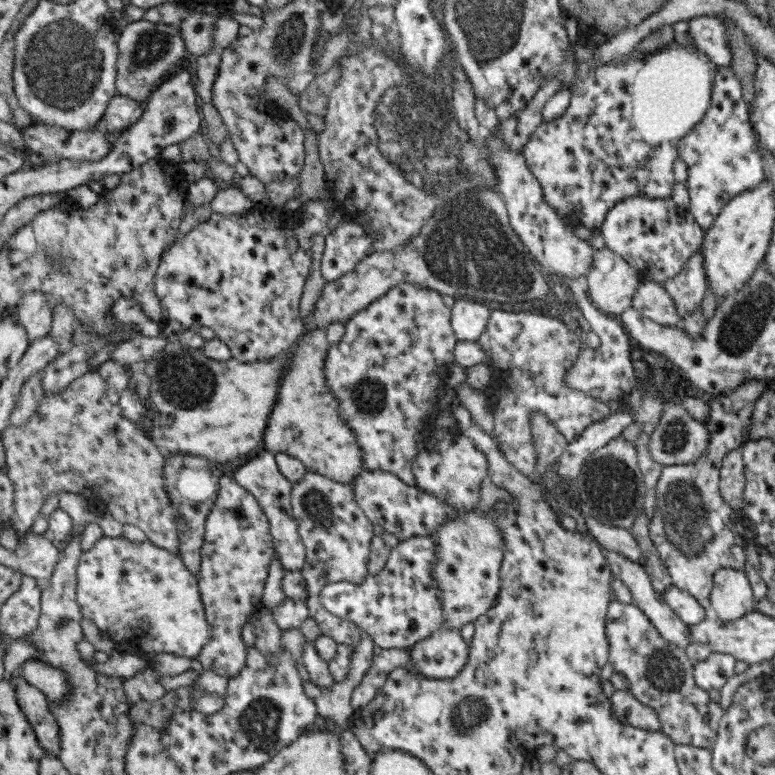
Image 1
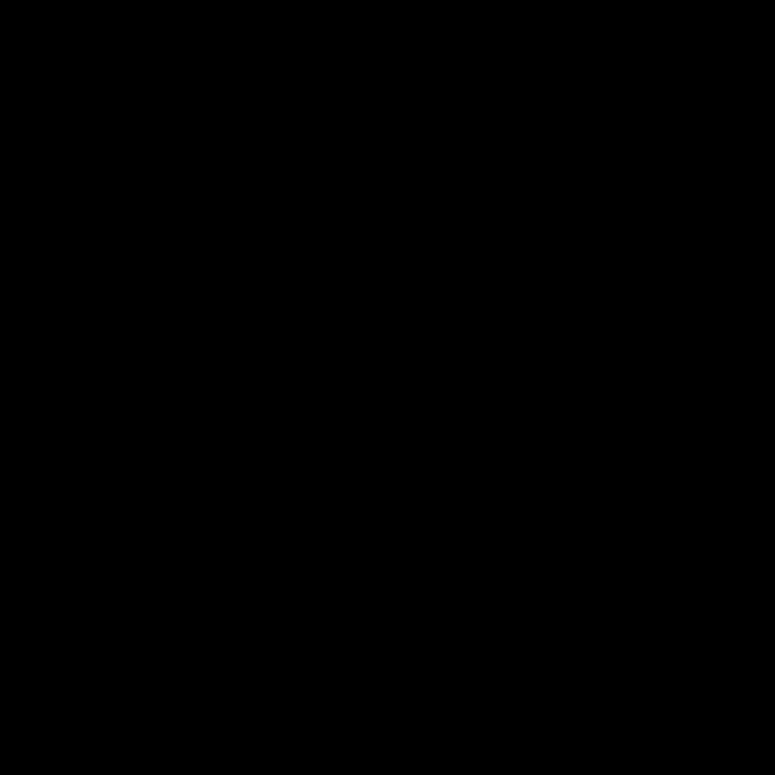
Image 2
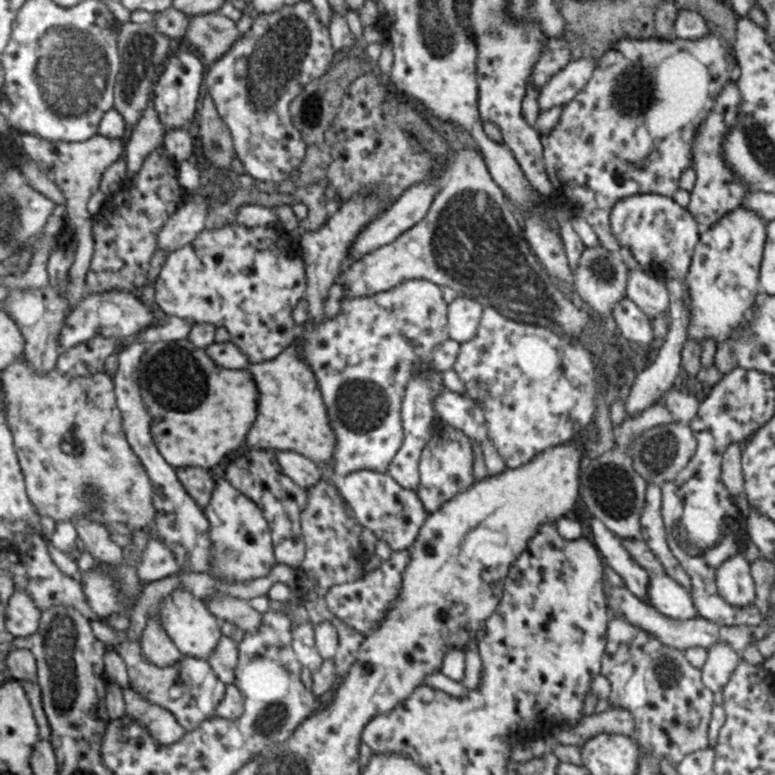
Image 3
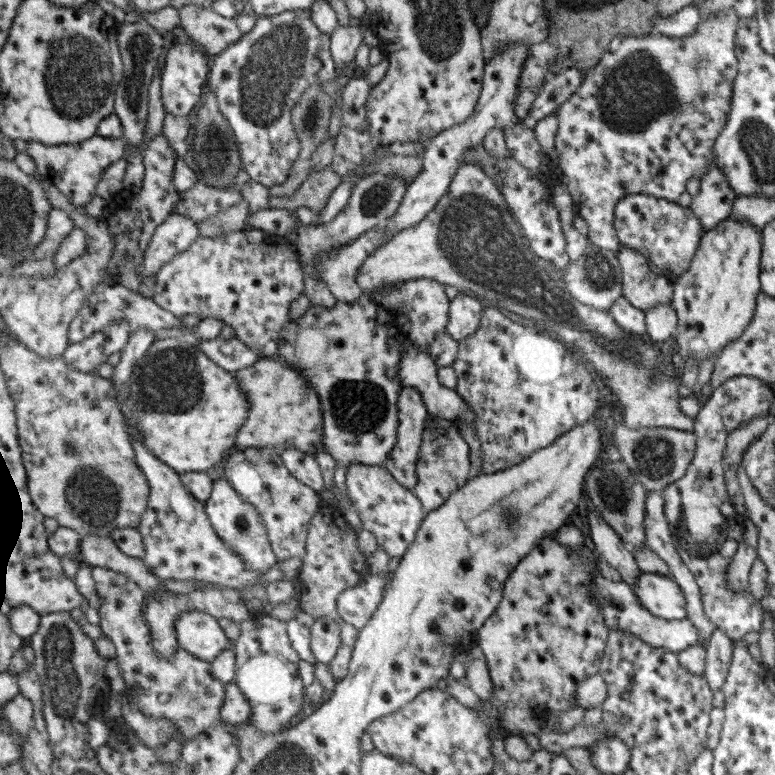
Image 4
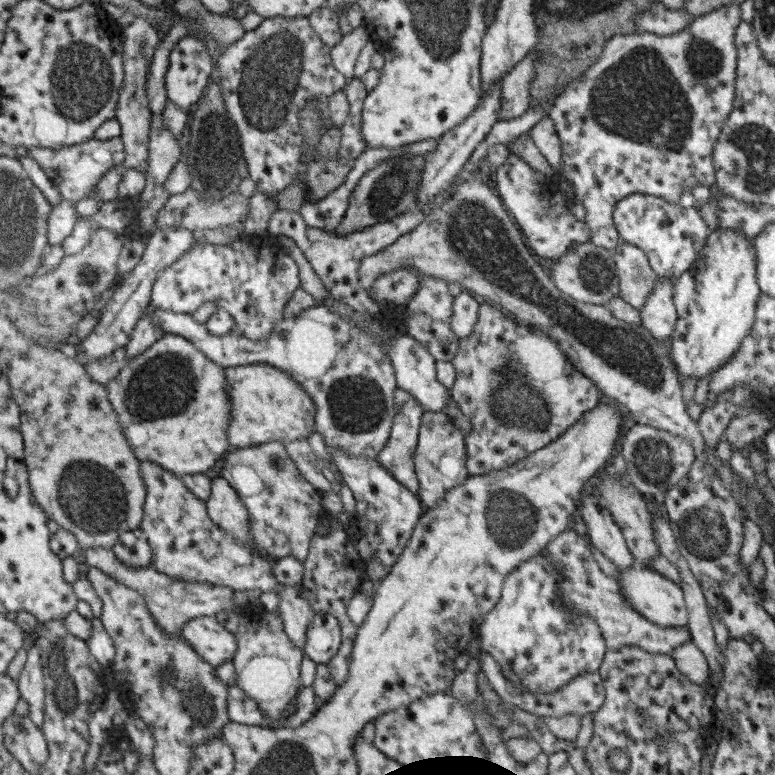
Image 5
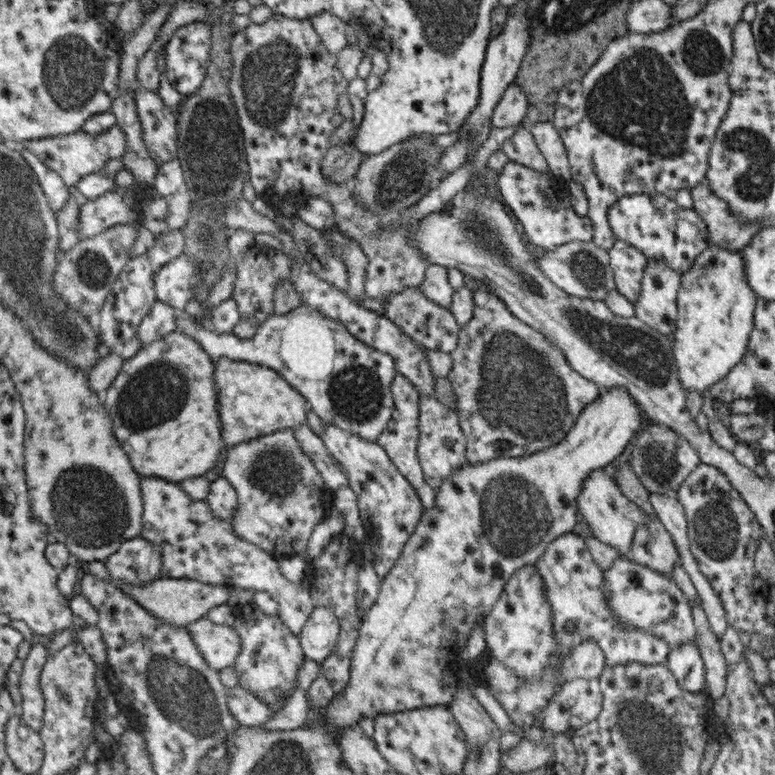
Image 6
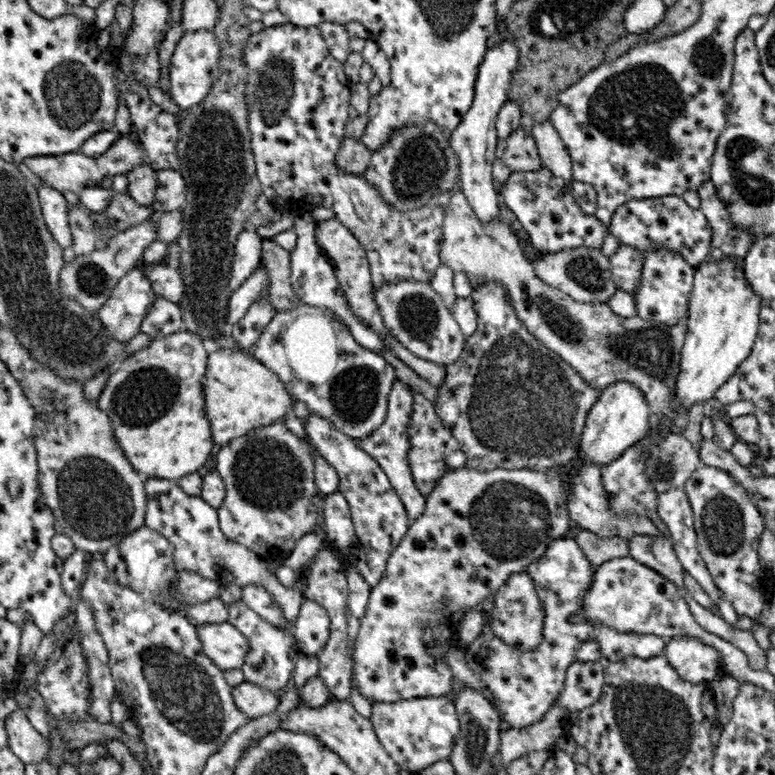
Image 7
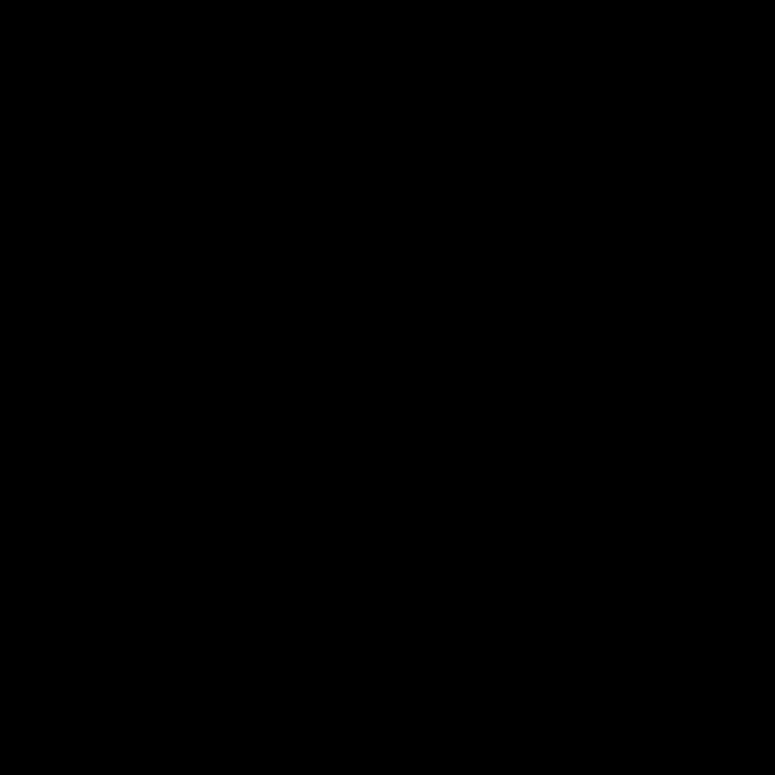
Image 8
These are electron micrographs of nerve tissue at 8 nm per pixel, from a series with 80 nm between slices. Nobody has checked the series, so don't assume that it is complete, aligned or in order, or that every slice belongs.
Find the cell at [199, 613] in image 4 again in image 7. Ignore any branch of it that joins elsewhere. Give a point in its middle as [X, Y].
[226, 646]

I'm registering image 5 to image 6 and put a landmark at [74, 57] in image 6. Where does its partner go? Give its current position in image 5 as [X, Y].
[84, 70]

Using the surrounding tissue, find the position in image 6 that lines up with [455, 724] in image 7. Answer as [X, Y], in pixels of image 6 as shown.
[456, 738]

